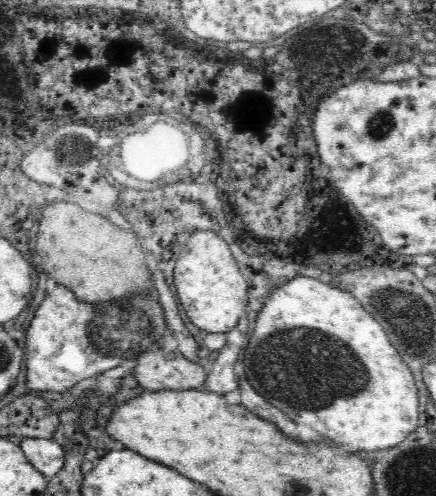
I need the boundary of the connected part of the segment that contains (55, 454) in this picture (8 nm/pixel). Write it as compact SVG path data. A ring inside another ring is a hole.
M24 438L20 446L30 464L48 480L64 468L65 452L58 442L44 438Z

